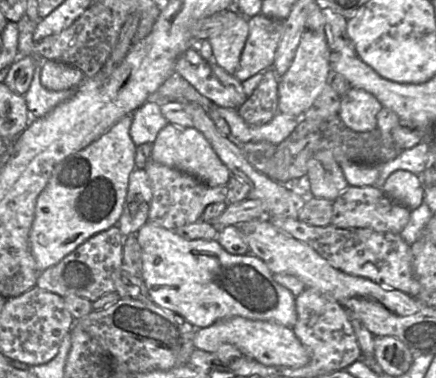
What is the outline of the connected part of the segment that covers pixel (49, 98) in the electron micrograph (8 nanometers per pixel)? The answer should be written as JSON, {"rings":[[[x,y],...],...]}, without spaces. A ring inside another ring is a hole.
{"rings":[[[38,59],[37,66],[35,68],[34,76],[32,82],[30,84],[29,89],[23,95],[26,101],[26,105],[29,111],[29,122],[31,118],[31,122],[37,118],[43,117],[51,112],[57,105],[62,103],[63,101],[69,99],[73,96],[76,89],[69,89],[63,91],[51,91],[46,89],[41,83],[41,69],[42,69],[42,61],[48,61],[45,59]]]}

